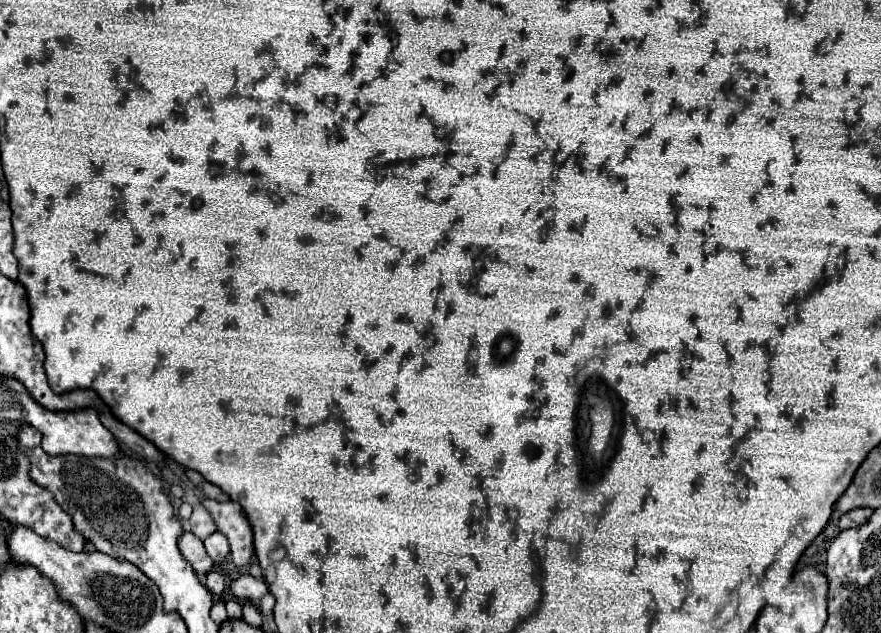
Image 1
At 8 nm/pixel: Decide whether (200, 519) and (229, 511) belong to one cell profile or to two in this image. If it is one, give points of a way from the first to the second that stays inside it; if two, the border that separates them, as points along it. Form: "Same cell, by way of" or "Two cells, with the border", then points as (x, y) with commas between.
Two cells, with the border (201, 502), (202, 505), (211, 513), (211, 516), (214, 518), (215, 524), (217, 525), (217, 531)

